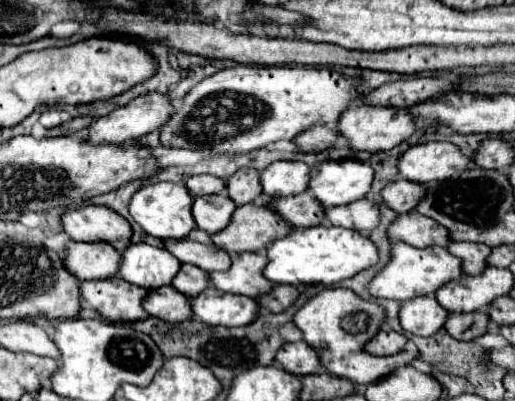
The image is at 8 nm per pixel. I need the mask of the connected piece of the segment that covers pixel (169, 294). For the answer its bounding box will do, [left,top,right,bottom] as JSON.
[145,285,193,323]

